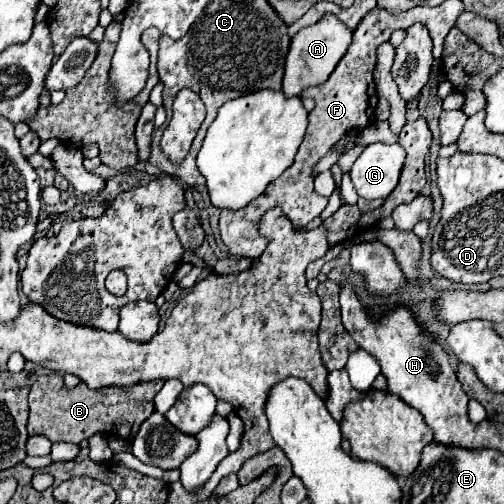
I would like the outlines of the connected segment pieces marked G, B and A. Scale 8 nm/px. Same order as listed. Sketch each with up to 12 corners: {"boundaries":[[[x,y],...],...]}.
{"boundaries":[[[370,144],[350,170],[356,192],[386,198],[404,150]],[[62,376],[30,388],[28,434],[130,442],[164,380],[92,390]],[[324,16],[292,38],[286,98],[324,84],[352,32]]]}

